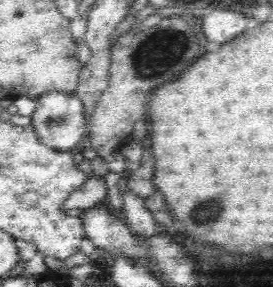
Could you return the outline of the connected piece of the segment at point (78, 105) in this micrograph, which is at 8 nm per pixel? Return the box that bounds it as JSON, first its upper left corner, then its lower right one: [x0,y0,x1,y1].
[31,91,86,153]

